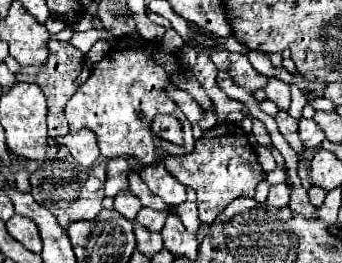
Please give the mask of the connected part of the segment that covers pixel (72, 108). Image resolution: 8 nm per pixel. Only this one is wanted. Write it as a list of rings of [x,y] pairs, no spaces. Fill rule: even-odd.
[[[158,42],[122,48],[116,52],[116,56],[104,56],[98,64],[94,64],[90,78],[68,100],[64,110],[66,120],[72,130],[92,130],[98,138],[98,146],[104,158],[134,156],[148,166],[156,162],[156,146],[162,146],[164,154],[170,156],[191,153],[195,146],[191,123],[178,108],[178,104],[168,96],[166,90],[176,70],[180,70],[178,54],[162,50]],[[158,114],[174,114],[174,118],[183,127],[183,146],[170,144],[152,132],[150,126]]]

